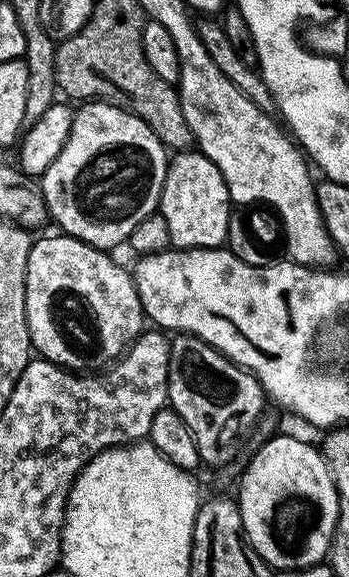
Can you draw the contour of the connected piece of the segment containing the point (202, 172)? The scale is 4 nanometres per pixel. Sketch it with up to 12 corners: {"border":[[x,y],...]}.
{"border":[[197,149],[166,164],[160,214],[175,248],[222,247],[232,214]]}

